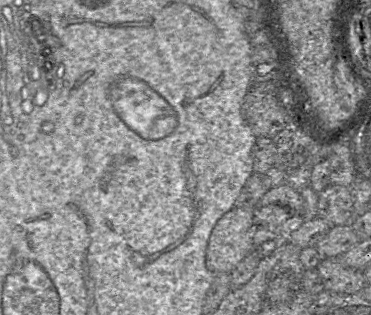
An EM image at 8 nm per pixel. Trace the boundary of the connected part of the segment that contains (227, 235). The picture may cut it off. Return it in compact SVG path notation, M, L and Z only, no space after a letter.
M233 207L214 226L206 249L206 267L213 273L230 273L252 252L253 208Z

